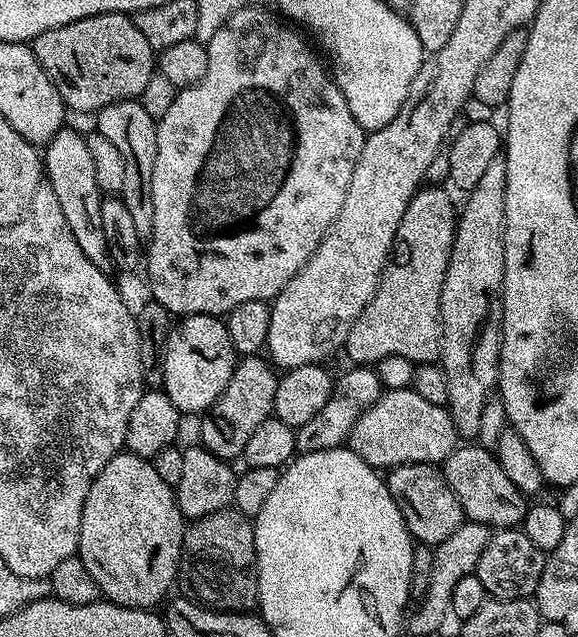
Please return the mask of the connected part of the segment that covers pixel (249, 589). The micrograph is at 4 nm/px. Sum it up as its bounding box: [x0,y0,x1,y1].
[177,508,256,614]

